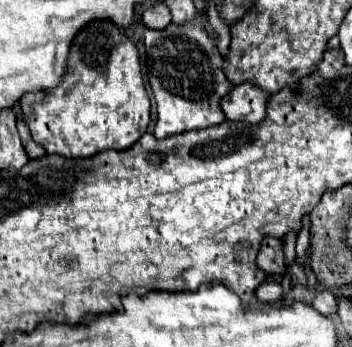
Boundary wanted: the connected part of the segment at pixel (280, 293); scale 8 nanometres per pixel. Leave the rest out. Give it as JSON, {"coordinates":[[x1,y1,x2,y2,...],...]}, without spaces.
{"coordinates":[[264,282,262,286,258,286,256,290,256,300,258,302,264,302,264,304,270,304,270,302,276,302,284,298,284,290,278,282]]}

